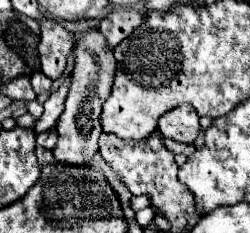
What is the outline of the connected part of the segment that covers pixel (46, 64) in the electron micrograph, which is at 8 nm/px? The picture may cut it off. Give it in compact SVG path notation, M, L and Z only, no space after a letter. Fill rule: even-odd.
M42 18L42 38L38 44L40 68L50 78L56 80L66 68L66 58L74 46L74 34L54 20Z

